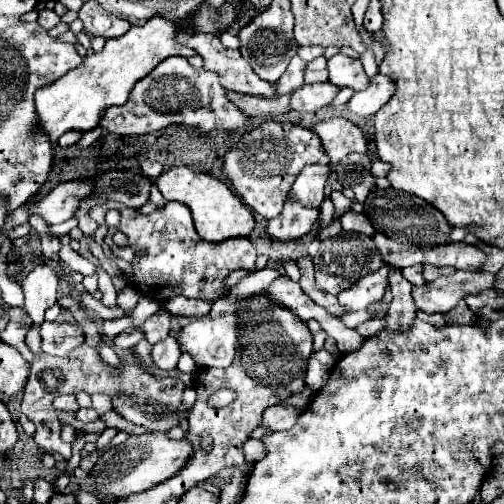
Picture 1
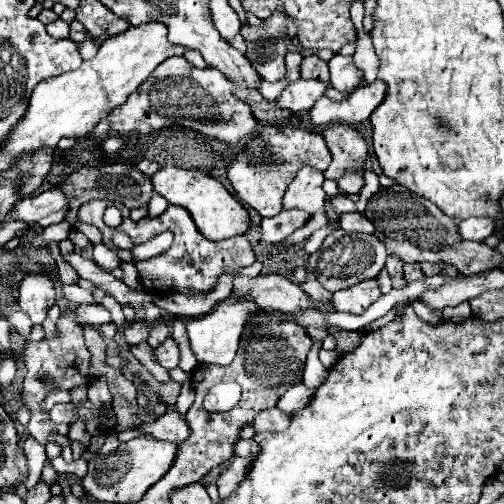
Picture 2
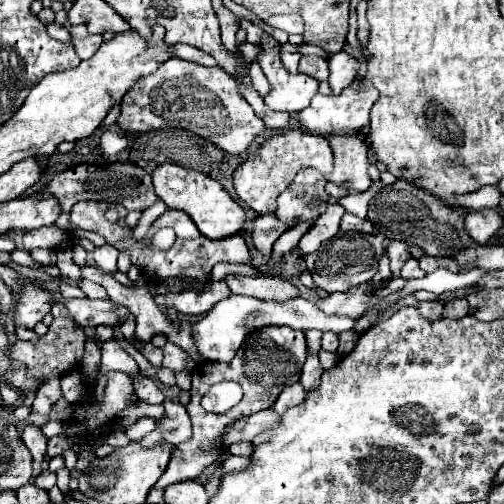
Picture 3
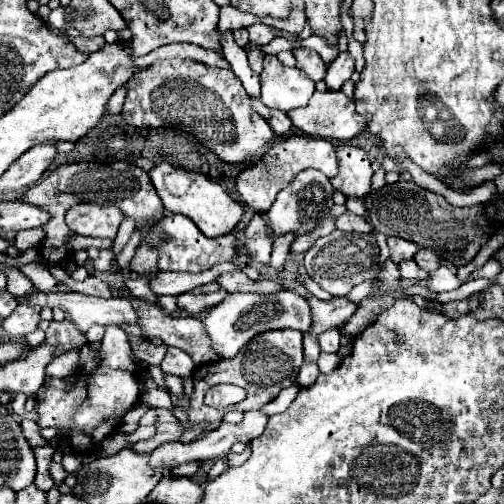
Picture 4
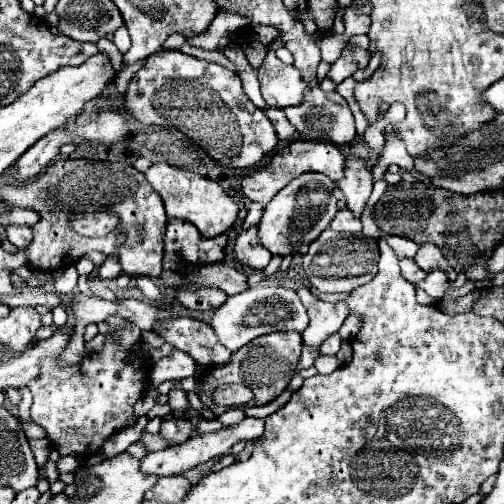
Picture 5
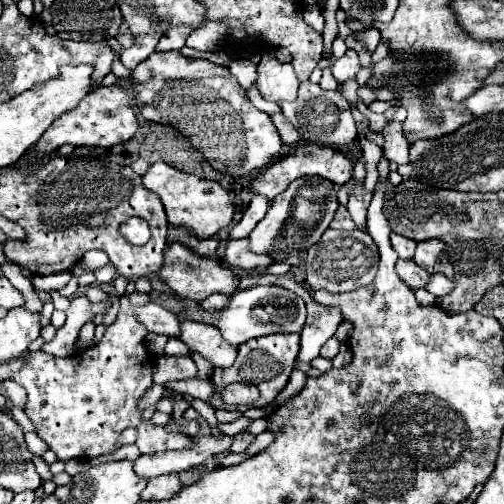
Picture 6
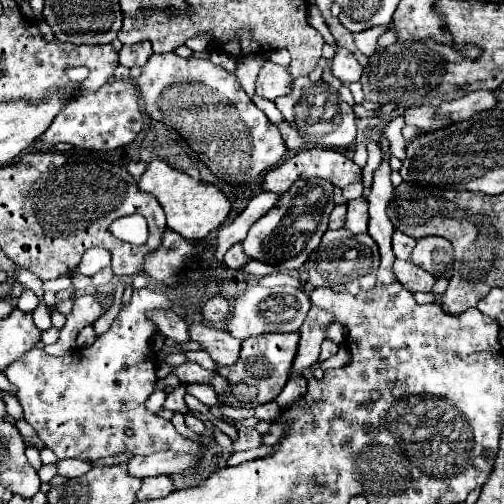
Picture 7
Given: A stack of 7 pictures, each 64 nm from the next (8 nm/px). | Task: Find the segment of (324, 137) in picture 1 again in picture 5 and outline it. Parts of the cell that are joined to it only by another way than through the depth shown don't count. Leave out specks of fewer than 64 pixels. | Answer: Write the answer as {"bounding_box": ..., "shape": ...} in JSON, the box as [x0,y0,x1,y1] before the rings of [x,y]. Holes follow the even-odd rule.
{"bounding_box":[336,156,372,216],"shape":[[[346,156],[344,180],[338,180],[336,186],[344,192],[348,208],[360,216],[364,204],[372,192],[372,172],[368,170],[366,162],[358,156]]]}

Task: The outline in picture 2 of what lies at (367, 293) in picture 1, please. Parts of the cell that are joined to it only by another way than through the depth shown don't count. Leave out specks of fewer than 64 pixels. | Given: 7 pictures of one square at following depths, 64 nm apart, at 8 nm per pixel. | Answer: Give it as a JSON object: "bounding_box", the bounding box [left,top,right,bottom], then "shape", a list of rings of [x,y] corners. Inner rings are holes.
{"bounding_box":[332,280,382,314],"shape":[[[364,280],[352,288],[334,292],[332,298],[332,310],[336,312],[350,312],[350,314],[362,314],[372,302],[376,302],[382,296],[378,280]]]}

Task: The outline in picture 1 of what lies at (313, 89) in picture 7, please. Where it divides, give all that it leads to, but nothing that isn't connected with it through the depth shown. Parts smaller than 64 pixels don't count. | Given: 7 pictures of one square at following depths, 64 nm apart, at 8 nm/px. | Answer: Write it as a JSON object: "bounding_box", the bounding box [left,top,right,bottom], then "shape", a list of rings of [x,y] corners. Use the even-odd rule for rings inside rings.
{"bounding_box":[348,74,396,116],"shape":[[[376,74],[374,78],[370,78],[366,90],[356,92],[352,96],[348,108],[358,116],[374,116],[394,94],[396,94],[396,84],[388,76]]]}

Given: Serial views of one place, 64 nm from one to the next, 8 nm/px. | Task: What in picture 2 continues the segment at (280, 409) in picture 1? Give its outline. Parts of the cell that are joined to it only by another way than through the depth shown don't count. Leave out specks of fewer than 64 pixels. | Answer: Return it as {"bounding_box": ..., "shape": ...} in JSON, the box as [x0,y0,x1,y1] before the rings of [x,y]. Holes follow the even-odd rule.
{"bounding_box":[252,408,290,432],"shape":[[[268,408],[256,416],[256,422],[252,426],[256,432],[264,432],[264,430],[282,432],[290,426],[290,414],[278,410],[278,408]]]}

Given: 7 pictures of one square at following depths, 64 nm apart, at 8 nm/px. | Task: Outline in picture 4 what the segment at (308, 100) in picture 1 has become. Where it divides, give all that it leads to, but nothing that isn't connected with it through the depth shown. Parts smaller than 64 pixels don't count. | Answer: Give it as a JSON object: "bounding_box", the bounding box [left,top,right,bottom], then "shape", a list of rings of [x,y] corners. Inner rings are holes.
{"bounding_box":[260,54,314,112],"shape":[[[272,54],[264,56],[264,72],[260,76],[262,82],[262,102],[268,108],[276,108],[282,112],[300,108],[308,104],[314,94],[314,82],[304,76],[298,68],[286,68]]]}

